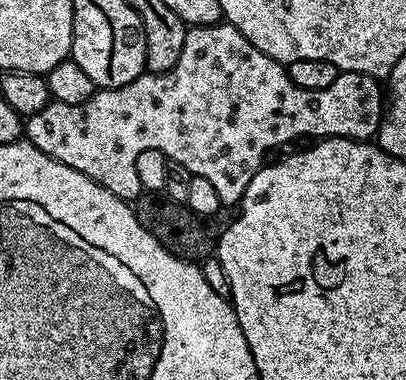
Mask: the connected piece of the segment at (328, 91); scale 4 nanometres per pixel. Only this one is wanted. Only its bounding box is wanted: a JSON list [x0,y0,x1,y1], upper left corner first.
[26,20,386,207]

